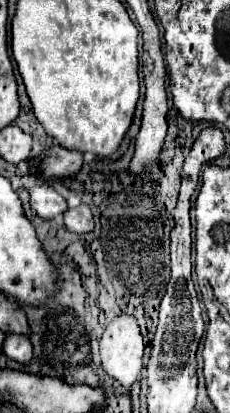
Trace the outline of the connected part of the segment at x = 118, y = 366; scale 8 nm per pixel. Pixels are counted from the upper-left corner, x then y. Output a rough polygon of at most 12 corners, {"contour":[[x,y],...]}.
{"contour":[[130,315],[108,323],[100,339],[102,369],[132,387],[144,341]]}

